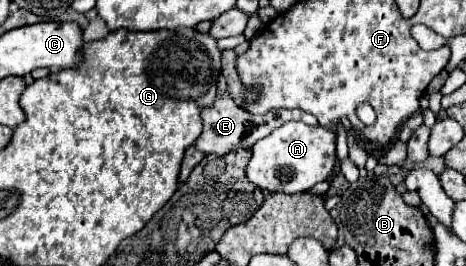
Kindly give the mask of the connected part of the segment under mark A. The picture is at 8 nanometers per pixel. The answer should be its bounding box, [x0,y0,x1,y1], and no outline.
[246,121,336,193]

